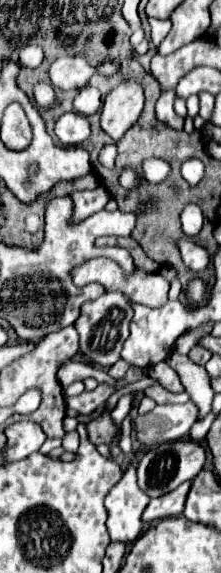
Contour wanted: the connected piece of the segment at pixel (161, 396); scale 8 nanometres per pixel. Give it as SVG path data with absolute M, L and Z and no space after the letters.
M155 385L155 387L145 389L145 395L147 395L149 399L153 399L155 403L163 403L163 405L165 405L165 403L185 403L185 401L191 399L185 391L183 391L183 393L171 393L171 391L167 391L165 387L161 387L161 385Z

